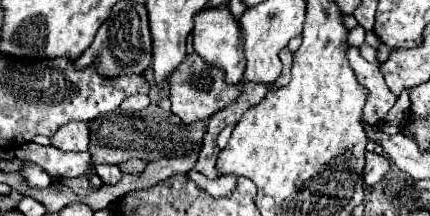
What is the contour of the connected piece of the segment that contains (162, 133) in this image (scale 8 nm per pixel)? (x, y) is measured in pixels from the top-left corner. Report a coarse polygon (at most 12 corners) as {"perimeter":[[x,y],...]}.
{"perimeter":[[151,103],[91,121],[93,163],[147,163],[201,147],[205,121]]}

